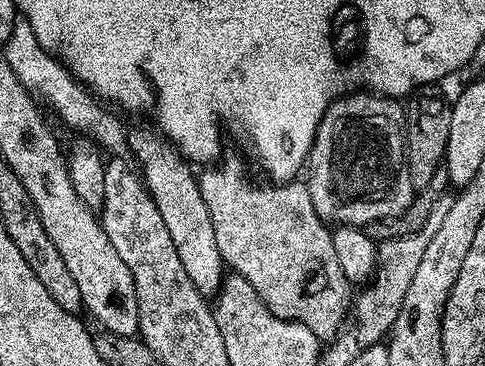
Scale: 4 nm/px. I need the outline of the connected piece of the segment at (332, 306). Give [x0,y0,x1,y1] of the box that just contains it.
[197,156,353,341]

